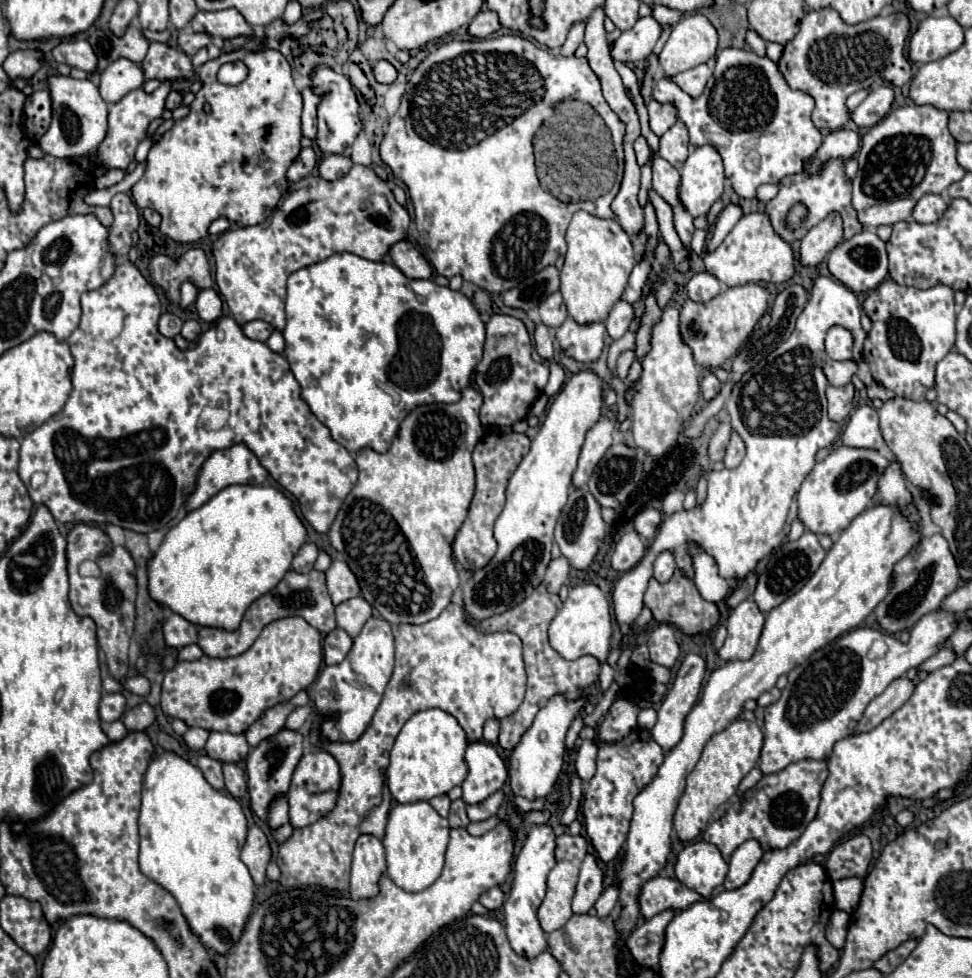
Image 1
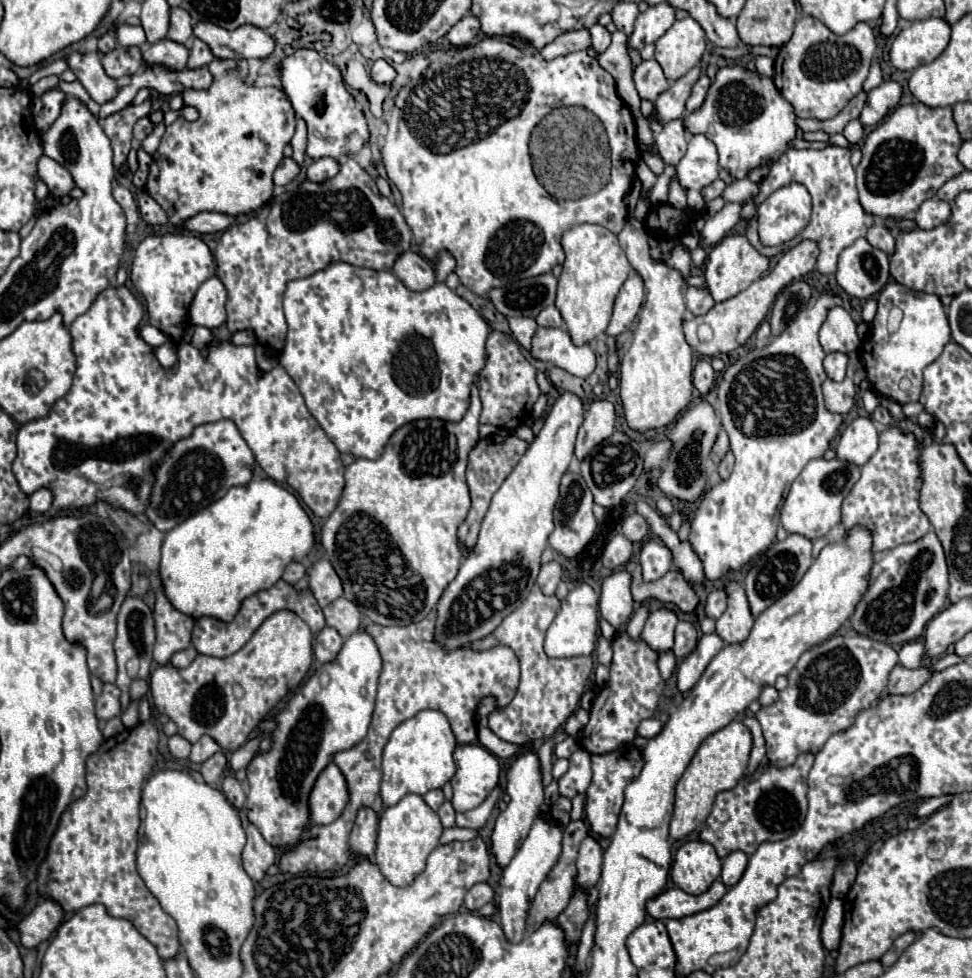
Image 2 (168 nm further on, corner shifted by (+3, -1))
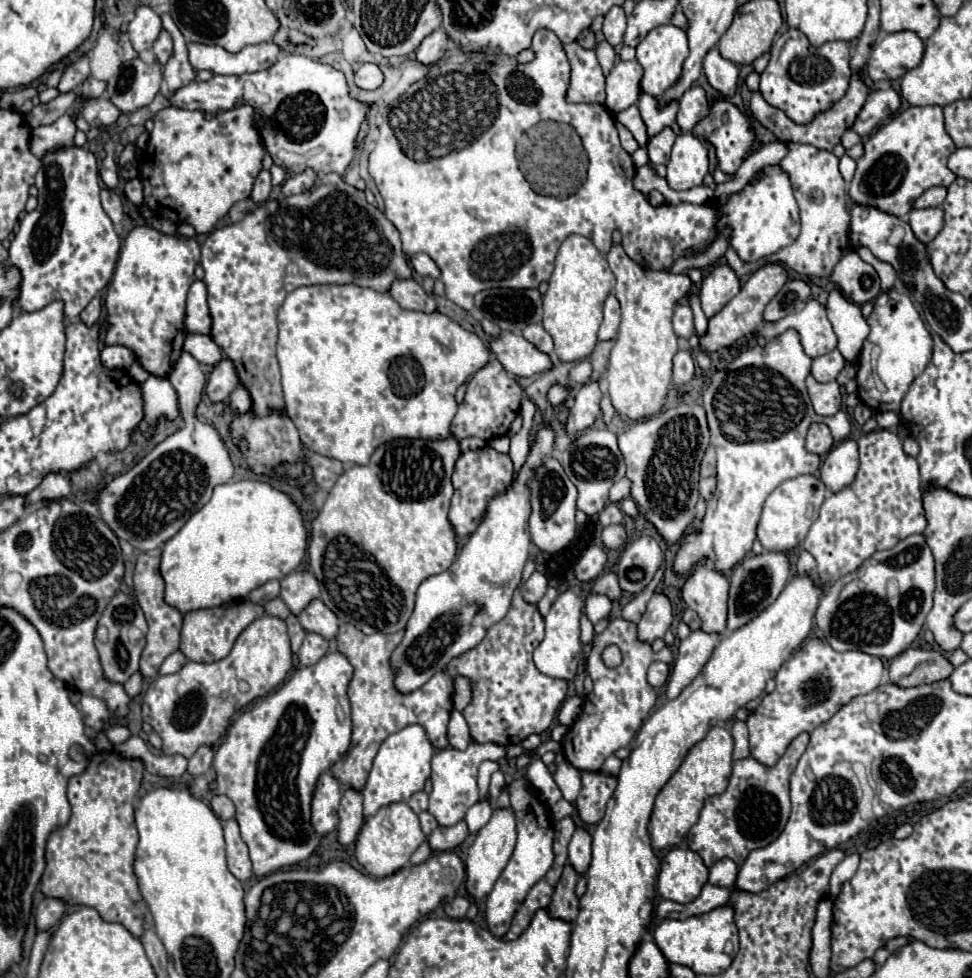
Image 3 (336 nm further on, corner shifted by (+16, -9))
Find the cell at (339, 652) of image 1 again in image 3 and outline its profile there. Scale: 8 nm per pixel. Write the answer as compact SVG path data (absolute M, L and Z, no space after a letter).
M306 632L306 638L304 638L304 642L300 646L300 652L298 652L298 660L300 660L302 666L312 666L326 652L328 652L328 640L324 640L320 634Z

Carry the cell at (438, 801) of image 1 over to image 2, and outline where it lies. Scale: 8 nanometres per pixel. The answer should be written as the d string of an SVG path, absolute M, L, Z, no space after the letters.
M431 790L431 792L427 792L425 796L423 796L423 800L427 802L427 806L431 808L431 810L439 810L439 806L445 802L445 798L443 798L443 792L441 790Z

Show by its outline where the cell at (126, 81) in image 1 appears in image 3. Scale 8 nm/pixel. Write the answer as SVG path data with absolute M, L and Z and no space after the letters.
M64 114L60 120L56 120L50 126L34 128L30 148L38 158L44 158L48 152L68 148L72 144L74 134L76 134L76 124L70 118L70 114Z

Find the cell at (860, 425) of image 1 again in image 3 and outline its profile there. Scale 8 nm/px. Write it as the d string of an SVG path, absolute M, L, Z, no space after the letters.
M854 440L838 442L820 468L820 478L830 492L840 492L850 486L858 472L858 446Z

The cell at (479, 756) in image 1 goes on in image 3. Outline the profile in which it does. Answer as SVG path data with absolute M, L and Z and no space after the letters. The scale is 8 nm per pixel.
M472 742L464 752L456 750L456 748L442 748L434 754L432 758L432 792L430 792L430 806L428 812L438 820L440 826L454 826L456 822L464 820L464 812L476 804L478 796L478 784L476 784L476 774L478 774L478 766L484 760L490 758L502 758L504 756L504 748L492 742L486 744L478 744Z

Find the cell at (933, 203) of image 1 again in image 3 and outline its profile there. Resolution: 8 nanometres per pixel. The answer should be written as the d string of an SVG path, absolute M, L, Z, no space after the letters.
M924 208L924 210L912 210L910 212L910 226L916 234L916 238L924 244L936 238L936 234L942 230L944 224L944 210L942 208Z

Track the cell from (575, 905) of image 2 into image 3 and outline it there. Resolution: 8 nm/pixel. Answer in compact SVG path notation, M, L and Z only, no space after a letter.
M566 864L564 872L562 872L558 884L556 884L556 892L552 896L552 902L548 906L550 916L562 918L566 922L576 920L576 916L578 916L578 898L574 894L574 888L576 888L578 878L580 878L580 874L570 864Z

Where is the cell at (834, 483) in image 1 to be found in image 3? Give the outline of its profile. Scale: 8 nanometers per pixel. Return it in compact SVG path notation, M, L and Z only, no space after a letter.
M806 474L806 476L796 476L790 480L784 480L764 502L762 516L758 522L756 536L764 550L768 552L784 552L792 550L798 546L804 536L808 534L808 528L812 526L812 520L816 520L816 512L820 510L820 504L828 496L826 486L822 484L820 478Z

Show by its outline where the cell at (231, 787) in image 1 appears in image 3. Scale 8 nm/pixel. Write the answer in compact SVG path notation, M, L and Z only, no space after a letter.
M214 796L212 802L210 802L214 814L220 818L220 820L230 820L234 818L234 804L228 796Z

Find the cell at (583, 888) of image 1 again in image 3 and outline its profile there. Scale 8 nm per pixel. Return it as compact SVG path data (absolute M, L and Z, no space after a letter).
M576 828L570 844L568 844L568 852L570 852L570 864L584 874L588 870L588 860L592 860L592 838L588 834L588 830L584 828Z

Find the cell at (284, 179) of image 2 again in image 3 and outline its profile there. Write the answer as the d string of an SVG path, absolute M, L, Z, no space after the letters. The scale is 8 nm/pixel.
M262 170L262 172L256 176L256 182L254 182L254 186L252 186L250 198L252 198L254 202L264 202L264 200L268 198L270 190L272 190L272 184L270 184L270 172L268 172L268 170Z

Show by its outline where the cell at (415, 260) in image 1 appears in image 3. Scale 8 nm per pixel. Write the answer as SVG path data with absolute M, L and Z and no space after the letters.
M396 280L390 288L390 296L404 310L418 312L436 312L436 300L424 292L424 288L416 280Z

